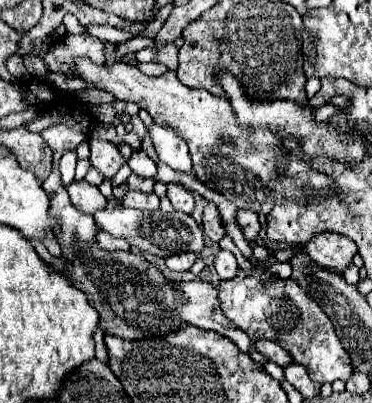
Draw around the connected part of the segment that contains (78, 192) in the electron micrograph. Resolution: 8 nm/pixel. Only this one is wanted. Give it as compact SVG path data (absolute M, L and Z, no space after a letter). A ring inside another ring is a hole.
M73 181L67 187L67 193L75 209L79 209L81 213L95 215L95 211L107 207L107 199L101 195L101 191L95 185L89 185L87 181Z

